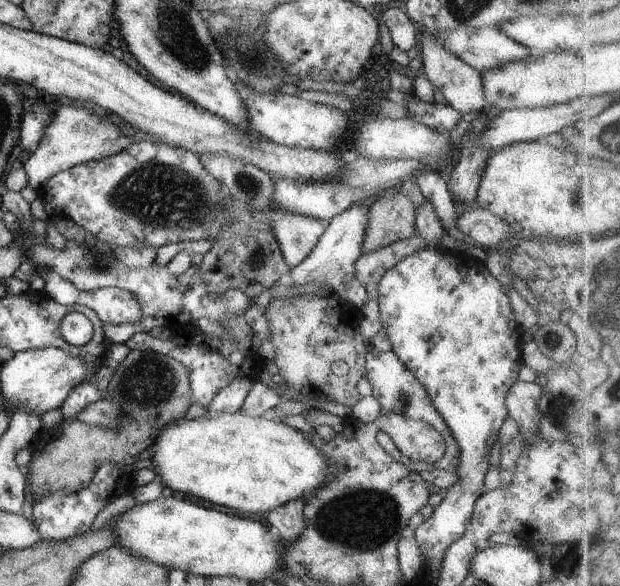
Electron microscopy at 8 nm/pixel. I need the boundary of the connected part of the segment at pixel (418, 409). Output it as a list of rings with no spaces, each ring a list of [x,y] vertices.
[[[376,349],[370,350],[365,357],[366,360],[366,372],[364,377],[368,378],[368,382],[372,385],[372,395],[381,407],[382,416],[388,416],[388,414],[400,414],[404,417],[423,421],[425,424],[432,426],[435,430],[438,430],[445,441],[445,454],[432,464],[424,463],[423,461],[412,461],[410,458],[405,457],[398,447],[392,442],[392,439],[384,431],[377,433],[376,440],[381,445],[383,450],[386,450],[393,460],[396,460],[399,464],[404,464],[407,470],[414,473],[422,473],[424,470],[441,469],[448,473],[456,473],[458,466],[460,466],[460,448],[458,448],[458,442],[454,440],[446,420],[440,416],[440,412],[434,408],[426,388],[420,384],[420,380],[414,376],[414,372],[410,372],[402,362],[400,358],[396,357],[393,351],[379,352]]]

